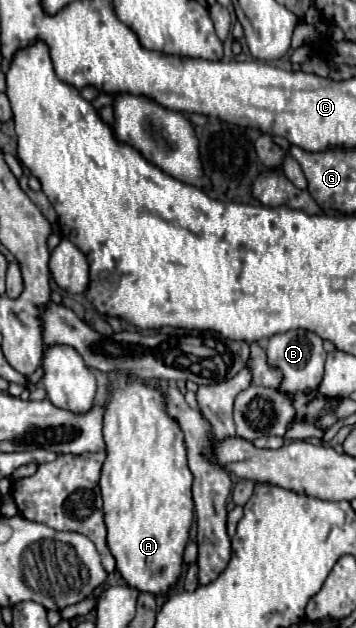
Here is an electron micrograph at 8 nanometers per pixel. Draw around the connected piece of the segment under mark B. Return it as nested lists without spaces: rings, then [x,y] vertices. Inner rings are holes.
[[[296,329],[296,331],[286,331],[270,337],[266,345],[266,357],[268,357],[268,365],[282,373],[282,383],[278,385],[282,393],[290,393],[290,395],[312,393],[318,389],[324,377],[326,351],[322,349],[322,339],[312,331]]]

